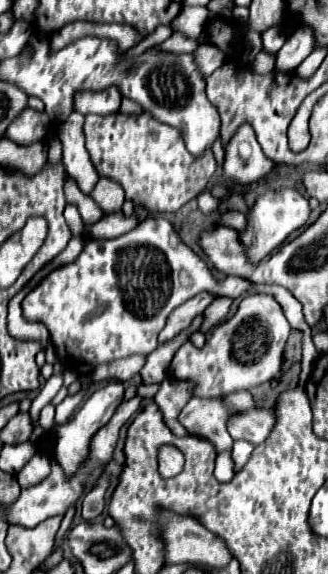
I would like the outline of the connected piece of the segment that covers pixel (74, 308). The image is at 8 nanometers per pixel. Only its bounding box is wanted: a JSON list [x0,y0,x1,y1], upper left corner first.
[23,216,309,376]

